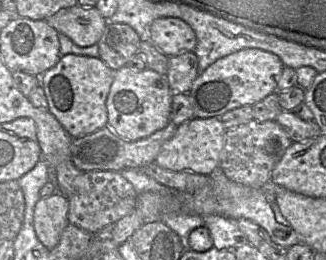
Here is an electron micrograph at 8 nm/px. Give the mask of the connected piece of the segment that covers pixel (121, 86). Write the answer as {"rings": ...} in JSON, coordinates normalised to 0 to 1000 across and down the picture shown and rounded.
{"rings":[[[380,254],[362,265],[325,385],[331,488],[387,542],[466,519],[518,477],[531,362],[509,292],[457,262],[423,269]]]}

